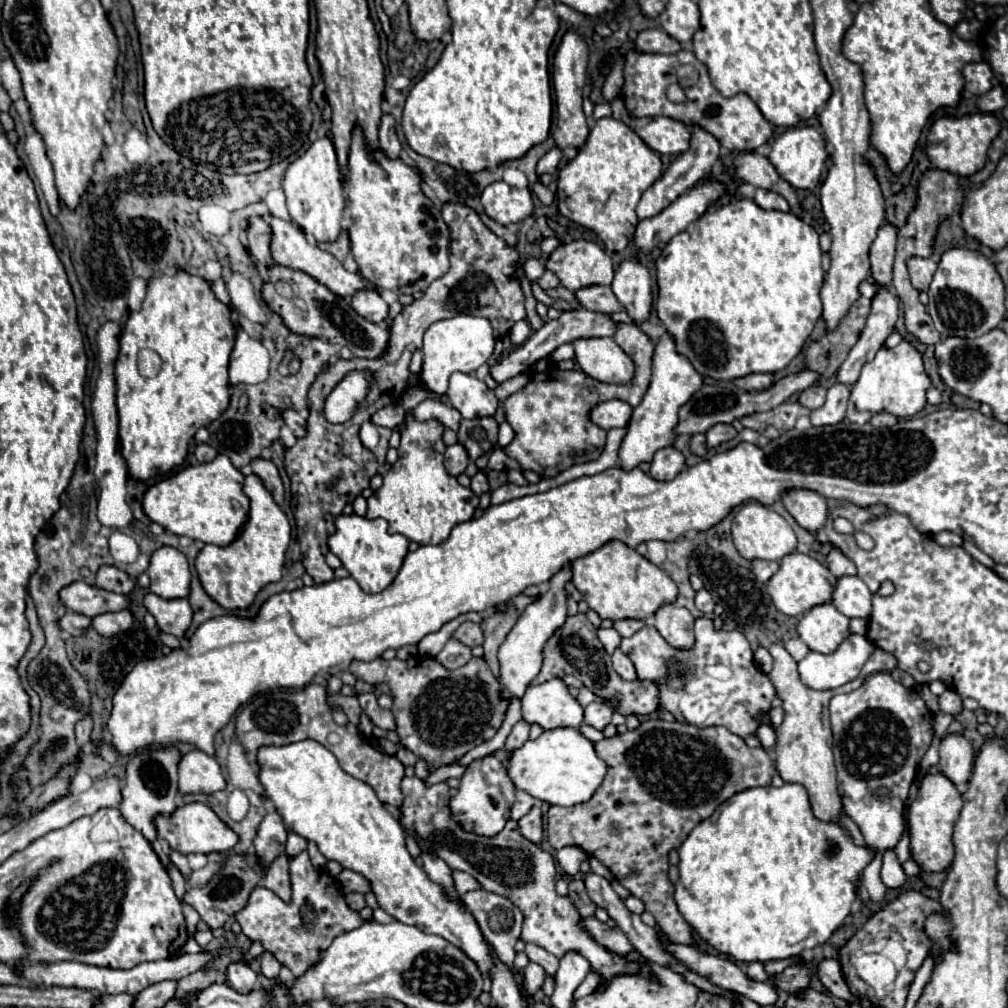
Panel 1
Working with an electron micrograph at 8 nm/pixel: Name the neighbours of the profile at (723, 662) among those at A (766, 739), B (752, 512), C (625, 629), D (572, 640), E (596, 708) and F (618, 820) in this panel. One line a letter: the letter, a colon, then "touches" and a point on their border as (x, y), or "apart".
A: touches (757, 726)
B: apart
C: touches (634, 633)
D: touches (657, 685)
E: apart
F: touches (711, 726)

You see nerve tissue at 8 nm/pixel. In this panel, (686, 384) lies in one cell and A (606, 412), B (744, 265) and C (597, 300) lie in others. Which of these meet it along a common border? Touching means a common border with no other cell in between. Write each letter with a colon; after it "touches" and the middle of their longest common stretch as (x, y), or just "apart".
A: touches (630, 417)
B: touches (683, 355)
C: apart

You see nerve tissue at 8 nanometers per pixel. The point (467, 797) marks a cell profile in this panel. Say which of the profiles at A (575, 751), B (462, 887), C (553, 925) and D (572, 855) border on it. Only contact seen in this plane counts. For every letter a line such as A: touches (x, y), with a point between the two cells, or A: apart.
A: touches (509, 776)
B: apart
C: touches (468, 831)
D: apart

